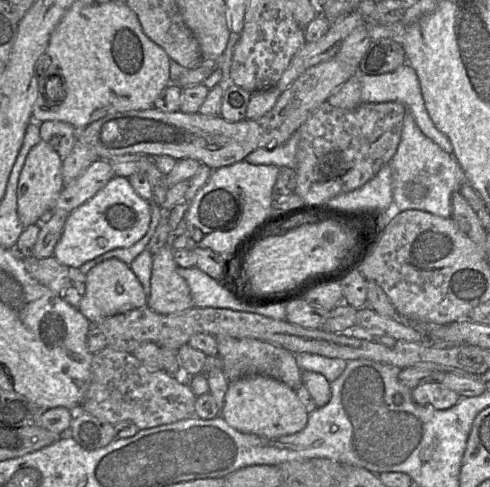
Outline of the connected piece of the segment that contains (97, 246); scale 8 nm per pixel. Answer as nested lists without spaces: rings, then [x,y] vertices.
[[[114,176],[91,199],[69,213],[53,256],[64,265],[80,268],[110,250],[134,245],[147,233],[150,223],[150,202],[135,192],[128,178]]]

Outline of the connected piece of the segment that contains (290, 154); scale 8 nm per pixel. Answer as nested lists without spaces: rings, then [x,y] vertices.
[[[298,130],[282,145],[273,149],[258,148],[245,157],[245,161],[250,164],[274,165],[277,167],[288,167],[296,171],[297,169],[297,147],[299,143]]]

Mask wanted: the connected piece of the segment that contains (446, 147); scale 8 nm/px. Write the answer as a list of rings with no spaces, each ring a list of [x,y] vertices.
[[[404,63],[396,70],[379,75],[361,74],[361,101],[362,103],[381,103],[381,102],[399,102],[402,103],[407,111],[410,111],[416,124],[422,133],[435,142],[445,152],[452,154],[453,147],[445,134],[437,129],[428,111],[422,97],[421,86],[418,75],[408,63]]]

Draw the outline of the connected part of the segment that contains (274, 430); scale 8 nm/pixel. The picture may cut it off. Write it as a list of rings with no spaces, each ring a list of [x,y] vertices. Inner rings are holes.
[[[254,375],[229,383],[220,416],[234,429],[267,439],[291,435],[307,424],[309,413],[296,391],[268,376]]]

